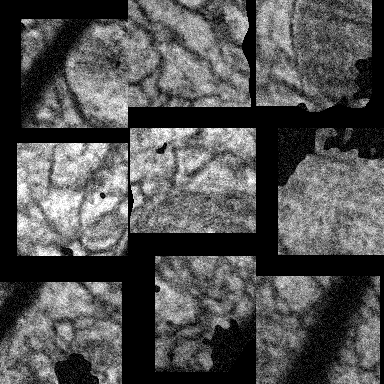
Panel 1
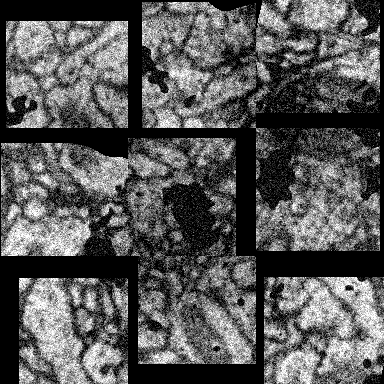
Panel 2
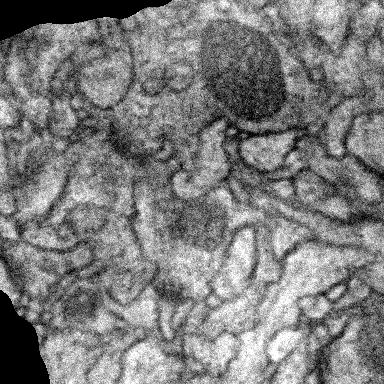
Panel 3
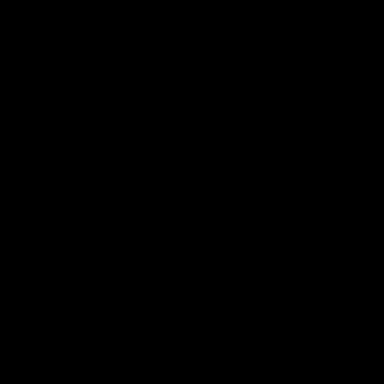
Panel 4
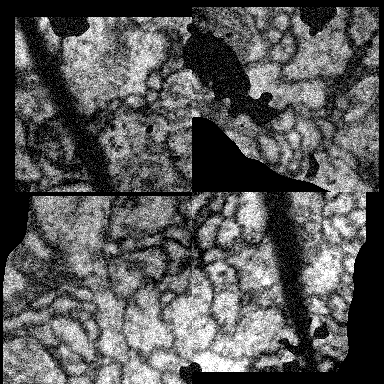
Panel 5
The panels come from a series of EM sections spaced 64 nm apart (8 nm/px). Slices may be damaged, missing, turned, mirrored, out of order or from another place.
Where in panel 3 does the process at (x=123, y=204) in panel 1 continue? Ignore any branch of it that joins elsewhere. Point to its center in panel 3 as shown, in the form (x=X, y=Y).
(x=335, y=208)

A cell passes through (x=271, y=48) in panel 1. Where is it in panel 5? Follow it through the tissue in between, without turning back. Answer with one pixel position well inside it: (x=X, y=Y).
(x=150, y=209)

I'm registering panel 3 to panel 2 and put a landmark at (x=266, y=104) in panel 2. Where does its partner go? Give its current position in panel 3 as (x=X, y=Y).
(x=218, y=15)

